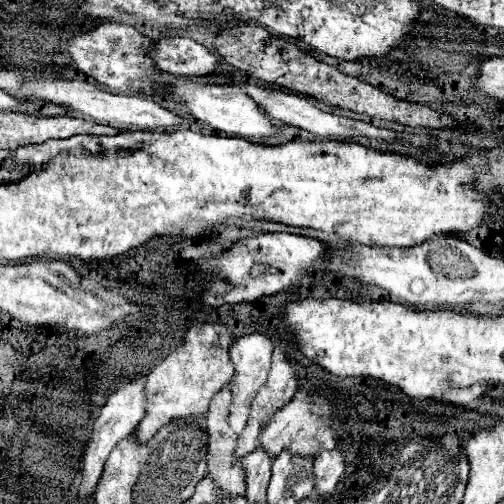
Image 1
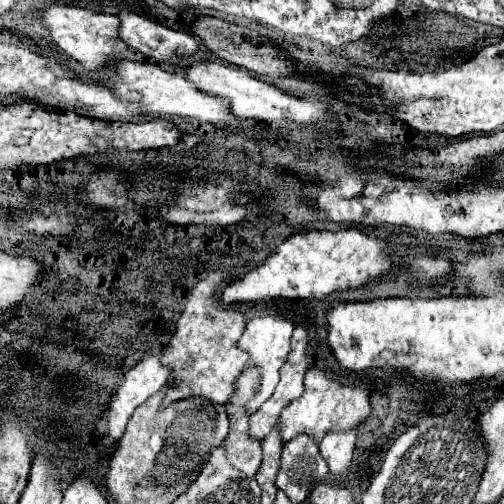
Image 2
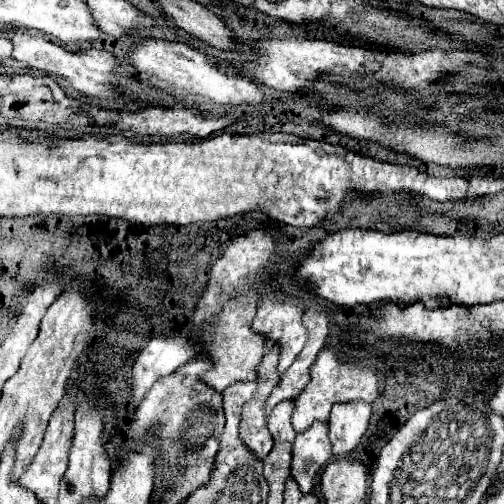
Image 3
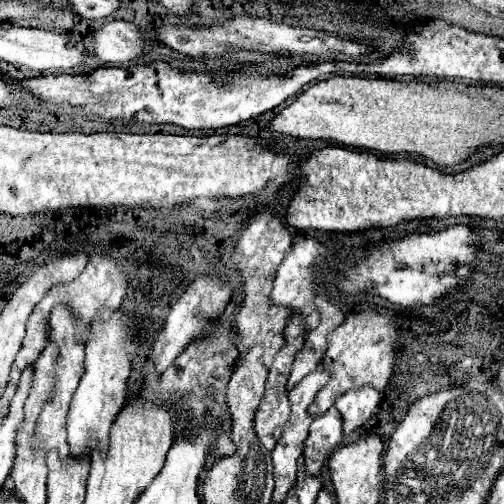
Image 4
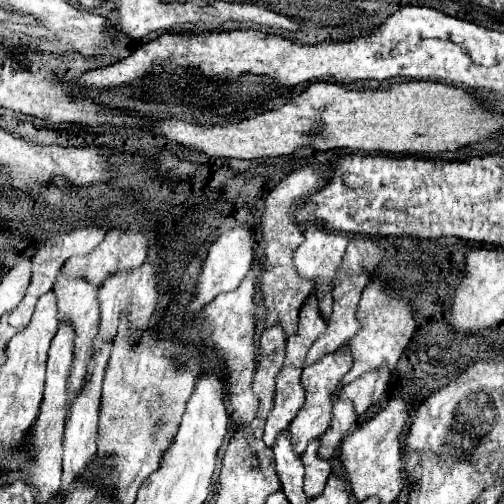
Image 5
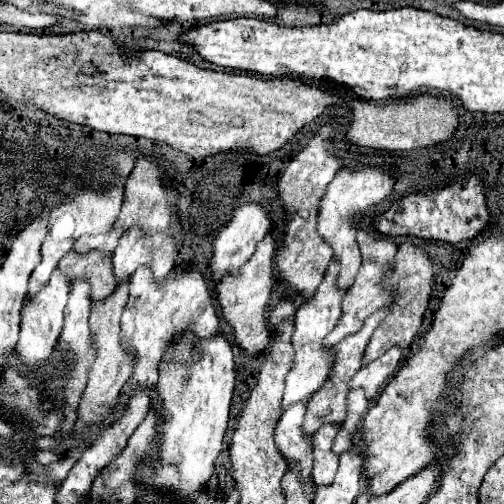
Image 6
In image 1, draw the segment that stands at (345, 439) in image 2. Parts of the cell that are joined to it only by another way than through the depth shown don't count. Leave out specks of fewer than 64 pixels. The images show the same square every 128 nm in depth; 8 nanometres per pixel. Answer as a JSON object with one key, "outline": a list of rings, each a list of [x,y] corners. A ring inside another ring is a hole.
{"outline":[[[334,448],[334,450],[326,450],[326,452],[318,452],[316,462],[314,462],[316,494],[318,496],[330,494],[336,488],[344,470],[346,470],[346,462],[344,462],[342,450]]]}

